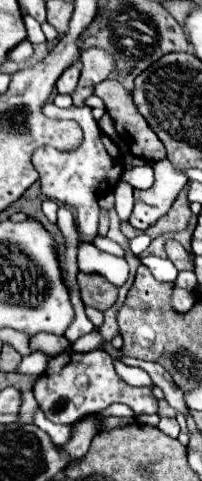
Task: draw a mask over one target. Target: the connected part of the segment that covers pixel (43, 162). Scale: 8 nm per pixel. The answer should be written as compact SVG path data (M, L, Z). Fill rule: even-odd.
M92 95L87 98L85 104L87 106L83 106L83 108L71 106L67 110L57 108L53 102L47 102L43 106L43 114L47 118L75 120L83 128L83 144L75 152L61 152L61 150L55 150L53 146L43 146L33 154L33 166L39 172L39 182L41 182L43 194L61 206L75 208L79 238L85 242L93 242L93 238L97 236L97 224L99 224L99 196L121 180L123 156L119 154L117 146L101 132L97 120L91 114L91 108L105 109L103 100ZM103 182L107 182L107 184L103 186Z

